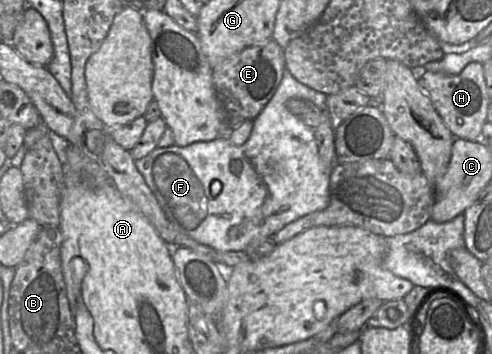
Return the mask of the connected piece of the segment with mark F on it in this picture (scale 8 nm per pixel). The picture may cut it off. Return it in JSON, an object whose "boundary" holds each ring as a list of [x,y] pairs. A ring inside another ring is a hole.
{"boundary":[[[285,68],[274,95],[259,115],[252,119],[253,129],[244,144],[234,145],[228,137],[219,137],[185,147],[156,148],[135,161],[137,170],[166,217],[179,231],[217,252],[245,252],[253,242],[271,237],[294,220],[328,206],[331,168],[327,168],[319,157],[314,130],[286,107],[291,98],[309,100],[327,112],[327,95],[300,83]]]}

